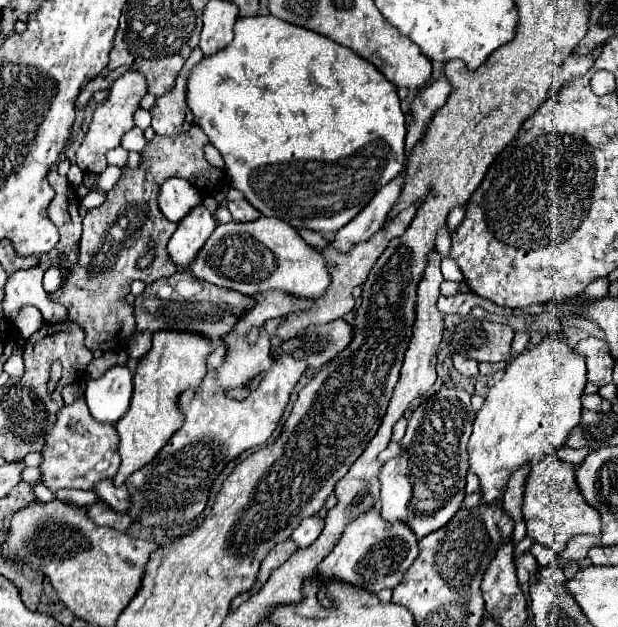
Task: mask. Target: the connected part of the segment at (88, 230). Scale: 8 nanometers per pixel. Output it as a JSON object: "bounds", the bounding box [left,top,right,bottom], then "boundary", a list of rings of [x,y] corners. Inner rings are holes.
{"bounds":[49,125,225,351],"boundary":[[[193,125],[187,133],[173,137],[155,135],[141,155],[141,167],[137,171],[125,167],[117,185],[107,193],[107,201],[97,209],[89,209],[89,213],[85,215],[79,263],[75,265],[71,275],[63,279],[61,291],[49,293],[49,297],[63,303],[69,309],[69,321],[85,329],[85,345],[91,351],[121,351],[127,347],[137,325],[135,311],[127,303],[129,287],[135,279],[153,283],[157,279],[171,277],[177,271],[165,251],[165,245],[175,233],[177,225],[165,219],[159,209],[157,197],[161,185],[171,177],[187,179],[200,192],[213,196],[223,183],[225,173],[207,163],[207,159],[203,157],[203,145],[207,143],[207,135],[197,125]],[[111,225],[117,225],[125,233],[111,233]],[[147,243],[155,243],[153,261],[149,267],[139,269],[137,261],[143,255]]]}

